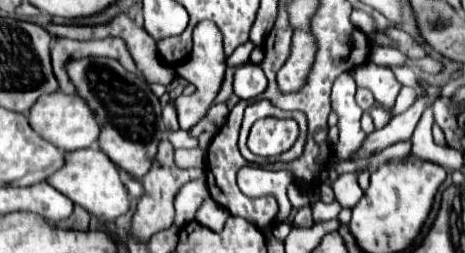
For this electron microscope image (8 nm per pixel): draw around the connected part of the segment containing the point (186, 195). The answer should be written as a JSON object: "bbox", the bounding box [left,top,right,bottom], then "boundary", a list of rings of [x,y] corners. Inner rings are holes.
{"bbox":[175,178,209,226],"boundary":[[[205,178],[201,180],[193,180],[187,182],[175,196],[175,224],[183,226],[185,222],[195,218],[195,212],[203,204],[203,200],[209,198],[209,190],[207,190],[207,182]]]}

